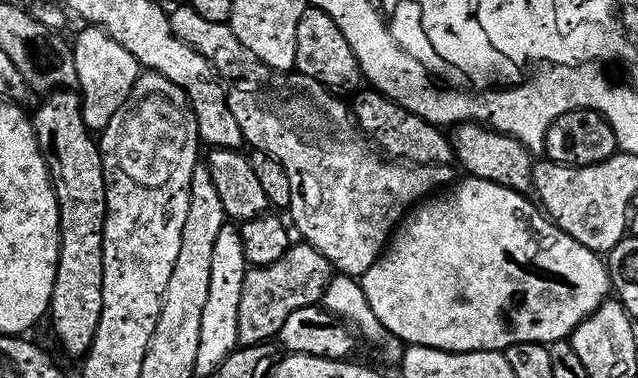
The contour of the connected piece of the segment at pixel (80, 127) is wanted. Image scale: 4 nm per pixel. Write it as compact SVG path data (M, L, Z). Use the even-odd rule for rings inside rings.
M64 89L48 94L42 100L39 112L33 115L35 136L39 142L39 151L47 163L51 175L51 186L59 202L59 268L57 281L51 298L49 323L55 326L55 335L67 355L76 361L82 360L91 351L97 337L97 325L101 325L103 312L103 226L107 220L107 182L103 158L98 142L92 132L87 130L83 120L81 99L74 90Z

